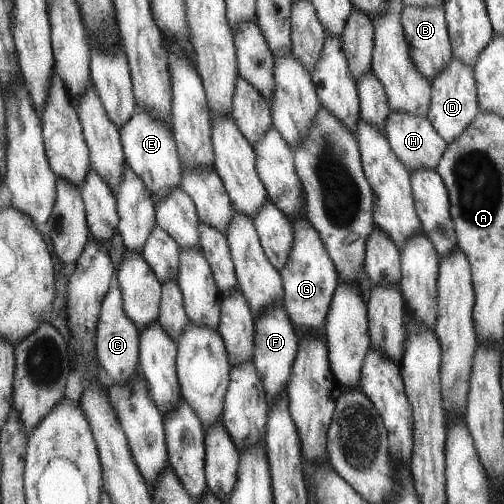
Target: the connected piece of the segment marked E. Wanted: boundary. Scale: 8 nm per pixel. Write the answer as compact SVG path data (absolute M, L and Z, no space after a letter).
M135 105L127 124L119 128L119 134L124 163L139 176L147 194L151 196L153 206L157 206L161 198L165 198L173 188L180 186L181 170L172 132L169 132L169 128L161 120L153 118L145 106Z

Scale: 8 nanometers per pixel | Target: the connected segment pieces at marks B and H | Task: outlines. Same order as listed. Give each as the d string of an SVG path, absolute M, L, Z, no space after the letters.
M404 6L399 14L399 20L403 27L403 36L407 42L407 48L411 55L411 60L417 69L417 72L424 76L429 82L447 66L451 60L452 50L449 44L448 34L446 31L446 20L443 8L429 8Z
M395 110L387 115L384 135L390 152L409 171L433 170L446 147L426 118L415 118Z

